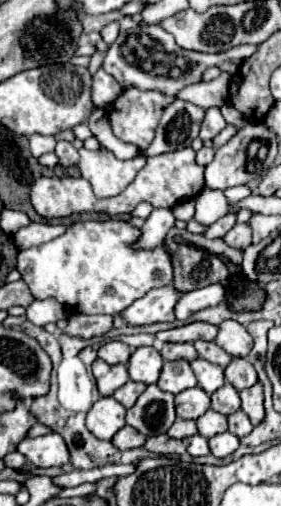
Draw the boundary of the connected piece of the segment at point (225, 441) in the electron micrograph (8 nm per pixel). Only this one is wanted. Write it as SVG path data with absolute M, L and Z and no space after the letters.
M223 432L221 436L209 438L209 448L211 448L213 456L227 458L227 456L231 456L239 448L239 438L233 436L231 432Z

